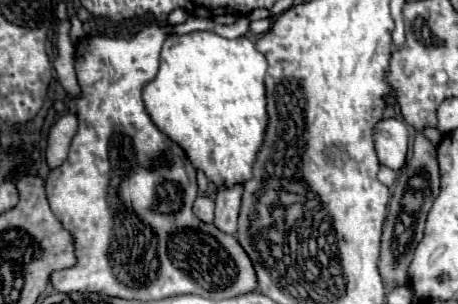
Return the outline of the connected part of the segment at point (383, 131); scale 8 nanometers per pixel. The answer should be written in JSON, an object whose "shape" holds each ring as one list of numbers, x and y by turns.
{"shape":[[383,119,375,127,375,149,379,163,391,169,401,169,407,159,409,135,407,127,399,119]]}

